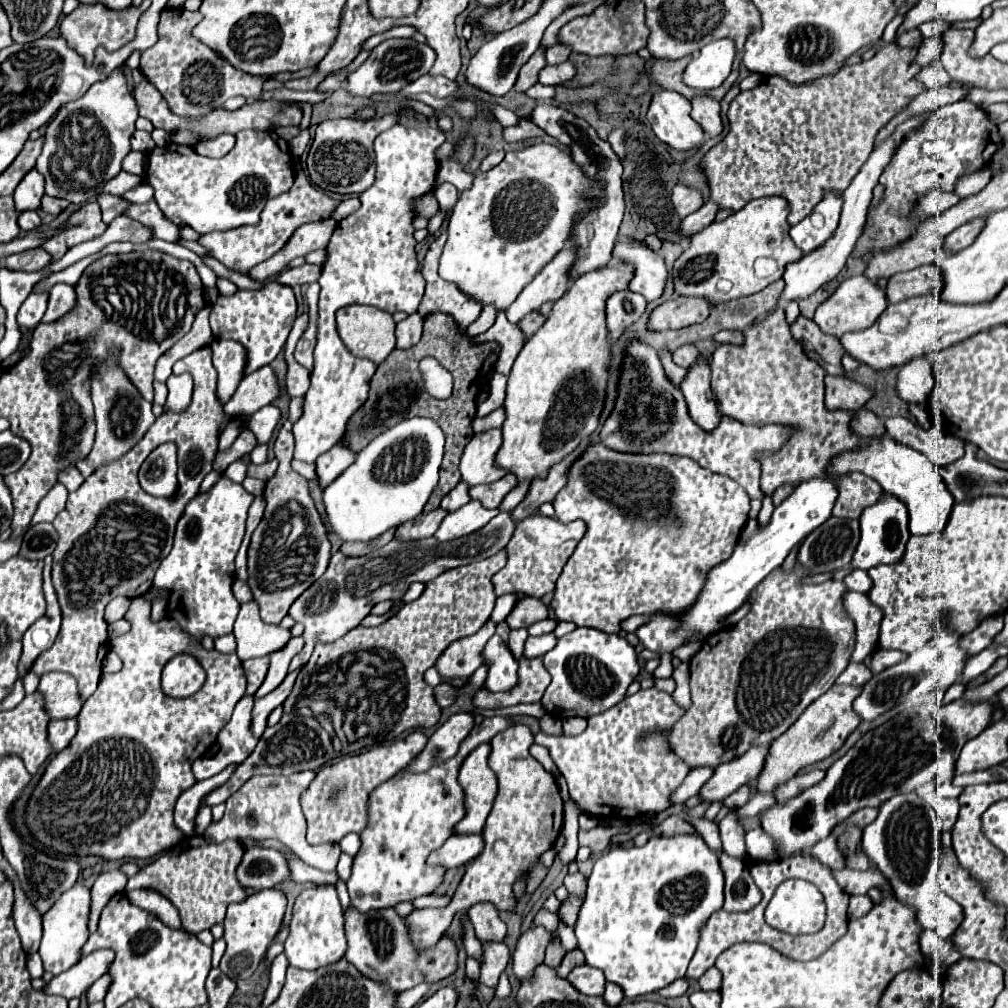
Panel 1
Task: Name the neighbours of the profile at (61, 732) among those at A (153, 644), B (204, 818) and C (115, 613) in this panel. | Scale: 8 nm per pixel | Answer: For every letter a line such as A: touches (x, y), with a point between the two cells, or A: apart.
A: touches (70, 740)
B: apart
C: apart

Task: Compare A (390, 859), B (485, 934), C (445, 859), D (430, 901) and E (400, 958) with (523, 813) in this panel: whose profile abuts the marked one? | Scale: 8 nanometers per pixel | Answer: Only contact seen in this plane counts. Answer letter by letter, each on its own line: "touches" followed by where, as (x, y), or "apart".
A: touches (501, 731)
B: touches (483, 901)
C: touches (480, 852)
D: touches (433, 907)
E: touches (413, 942)

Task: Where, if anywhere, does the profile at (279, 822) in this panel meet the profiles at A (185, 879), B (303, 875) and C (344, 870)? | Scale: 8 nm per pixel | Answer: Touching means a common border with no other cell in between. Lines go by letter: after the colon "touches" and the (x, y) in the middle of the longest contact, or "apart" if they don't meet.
A: touches (221, 841)
B: touches (311, 865)
C: touches (337, 862)

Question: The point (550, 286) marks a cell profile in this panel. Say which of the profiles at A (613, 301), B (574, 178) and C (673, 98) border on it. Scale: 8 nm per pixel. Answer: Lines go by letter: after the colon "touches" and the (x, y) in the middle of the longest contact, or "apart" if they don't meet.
A: apart
B: touches (532, 278)
C: apart

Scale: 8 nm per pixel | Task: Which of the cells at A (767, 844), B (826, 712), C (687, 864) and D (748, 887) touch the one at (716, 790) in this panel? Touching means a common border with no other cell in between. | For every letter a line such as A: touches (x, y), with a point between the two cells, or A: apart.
A: apart
B: touches (763, 764)
C: apart
D: apart

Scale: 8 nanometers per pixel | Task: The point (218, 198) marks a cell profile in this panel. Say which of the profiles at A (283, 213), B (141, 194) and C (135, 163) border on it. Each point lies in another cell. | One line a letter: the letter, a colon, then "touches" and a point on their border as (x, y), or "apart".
A: touches (260, 212)
B: touches (151, 189)
C: touches (146, 165)

